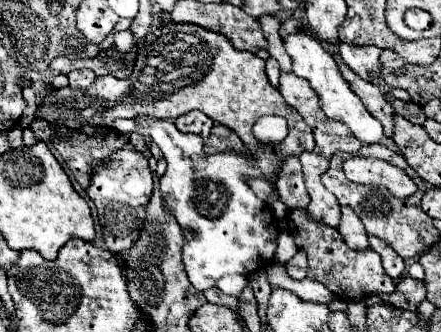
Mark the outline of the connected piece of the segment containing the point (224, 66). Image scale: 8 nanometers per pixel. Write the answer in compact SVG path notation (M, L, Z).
M161 25L149 31L139 41L135 69L127 79L97 77L89 89L63 87L57 93L41 99L41 107L35 117L47 123L65 125L77 129L83 125L111 127L119 117L155 117L177 119L193 109L203 111L213 121L233 129L241 141L251 147L255 143L253 125L263 115L281 115L289 123L289 133L283 143L285 155L301 155L315 147L313 131L305 125L303 117L285 103L279 89L273 87L265 75L265 61L251 51L233 49L231 41L211 29L199 29L199 25Z

